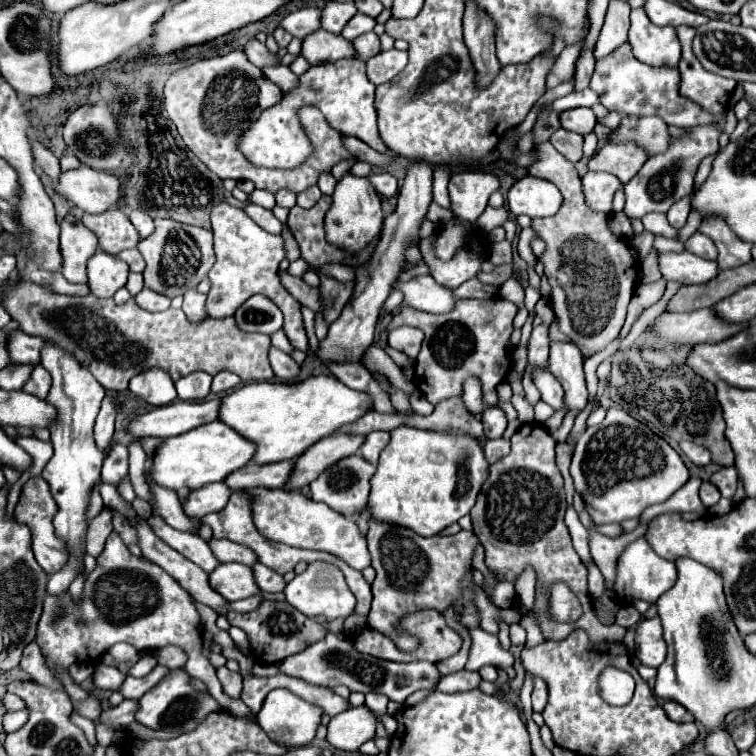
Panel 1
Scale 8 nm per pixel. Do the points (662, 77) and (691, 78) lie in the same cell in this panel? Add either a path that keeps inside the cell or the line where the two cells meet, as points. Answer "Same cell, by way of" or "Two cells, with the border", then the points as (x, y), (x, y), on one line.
Two cells, with the border (677, 67), (681, 74), (680, 92), (700, 106), (702, 110), (709, 112), (712, 116), (720, 117), (732, 108)

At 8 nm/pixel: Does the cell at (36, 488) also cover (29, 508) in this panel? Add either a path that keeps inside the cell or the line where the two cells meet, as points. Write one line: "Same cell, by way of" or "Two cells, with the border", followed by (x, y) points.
Same cell, by way of (30, 498)

